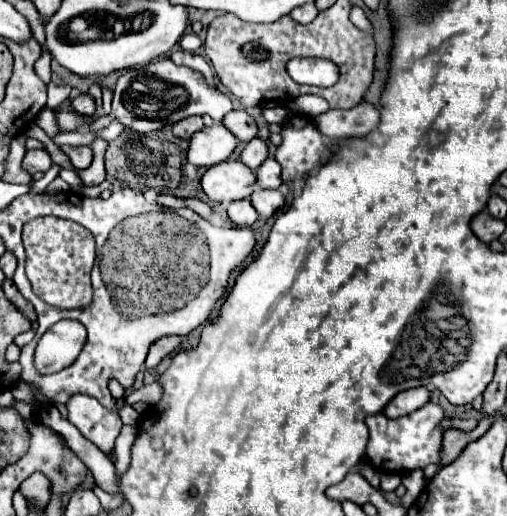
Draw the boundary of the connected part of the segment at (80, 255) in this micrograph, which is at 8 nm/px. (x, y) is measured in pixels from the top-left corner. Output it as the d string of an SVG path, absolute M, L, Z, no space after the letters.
M38 217L24 223L22 239L28 257L26 275L36 295L40 295L48 305L62 309L80 309L90 303L90 271L96 257L96 245L94 237L90 237L90 231L68 219Z

